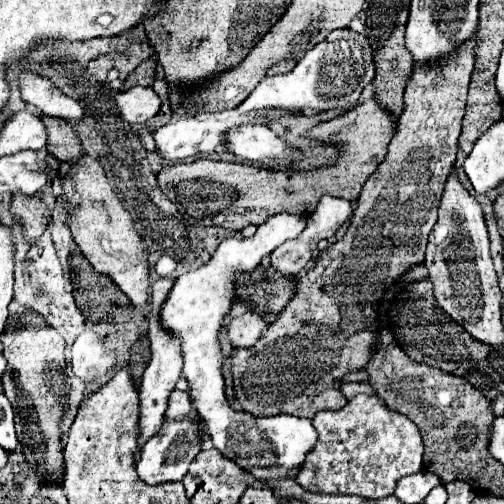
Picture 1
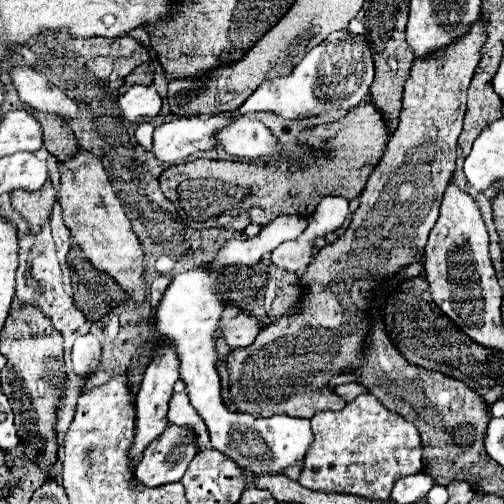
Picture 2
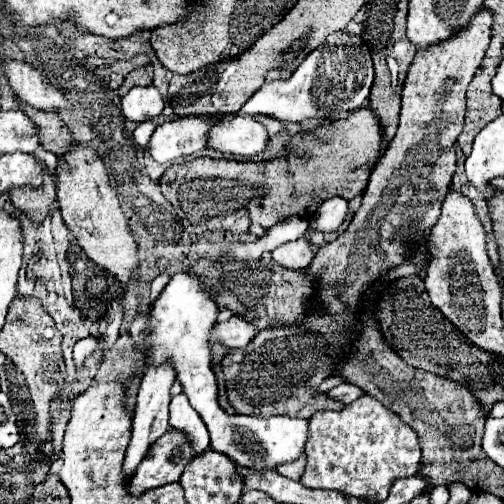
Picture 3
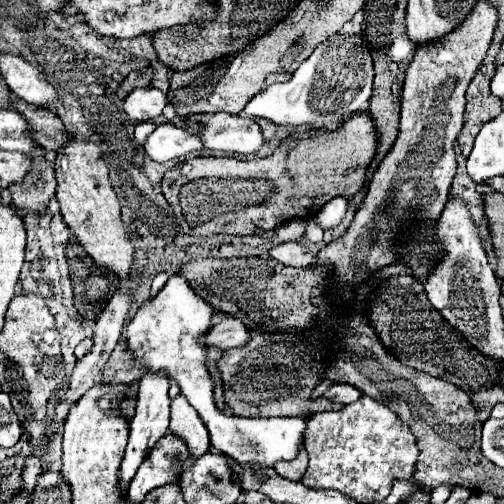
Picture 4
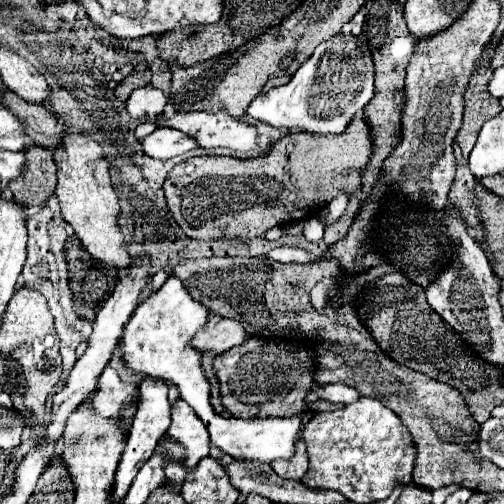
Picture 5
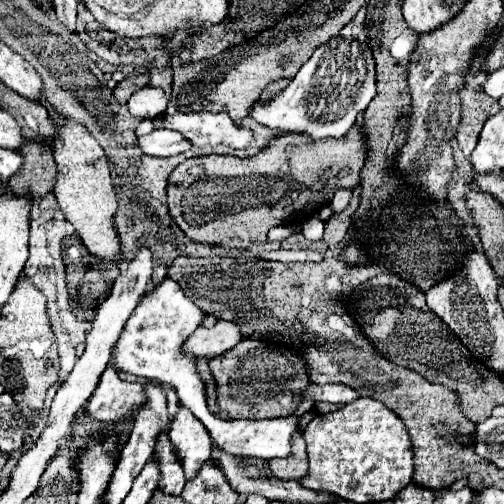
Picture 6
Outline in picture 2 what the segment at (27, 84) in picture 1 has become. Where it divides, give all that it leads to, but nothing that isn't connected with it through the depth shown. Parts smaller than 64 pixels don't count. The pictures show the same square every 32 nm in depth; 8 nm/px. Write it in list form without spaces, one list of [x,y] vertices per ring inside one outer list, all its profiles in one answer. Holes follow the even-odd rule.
[[[14,68],[12,80],[20,100],[34,110],[56,114],[60,118],[78,116],[78,104],[70,100],[60,88],[56,88],[44,74],[32,68]]]

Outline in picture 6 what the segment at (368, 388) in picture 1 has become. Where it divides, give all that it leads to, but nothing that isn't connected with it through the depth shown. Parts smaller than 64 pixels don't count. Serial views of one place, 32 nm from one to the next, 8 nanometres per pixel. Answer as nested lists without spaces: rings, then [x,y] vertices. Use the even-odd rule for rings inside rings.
[[[310,384],[304,390],[304,398],[312,396],[316,402],[332,402],[332,404],[346,404],[358,398],[358,392],[348,388],[346,384]]]

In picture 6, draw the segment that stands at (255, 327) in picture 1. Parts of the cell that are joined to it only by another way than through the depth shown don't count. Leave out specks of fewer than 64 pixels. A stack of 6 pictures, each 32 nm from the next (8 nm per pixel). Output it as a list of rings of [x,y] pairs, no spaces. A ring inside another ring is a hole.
[[[218,320],[212,328],[198,328],[188,340],[184,350],[188,354],[194,354],[196,358],[214,358],[222,352],[234,348],[242,340],[242,332],[238,324],[232,324],[228,320]]]

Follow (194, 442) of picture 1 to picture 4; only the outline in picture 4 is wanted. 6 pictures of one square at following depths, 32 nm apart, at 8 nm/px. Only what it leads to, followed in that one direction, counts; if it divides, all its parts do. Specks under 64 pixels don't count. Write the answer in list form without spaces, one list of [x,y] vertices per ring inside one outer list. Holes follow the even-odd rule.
[[[166,434],[162,436],[158,442],[156,442],[156,448],[152,448],[152,452],[148,454],[148,460],[144,460],[144,464],[140,464],[136,476],[132,478],[132,484],[128,488],[128,500],[132,502],[142,502],[144,496],[158,488],[158,486],[164,486],[164,484],[170,484],[172,482],[172,472],[176,472],[176,468],[182,470],[184,462],[190,458],[190,450],[186,446],[186,442],[176,436],[176,434]]]

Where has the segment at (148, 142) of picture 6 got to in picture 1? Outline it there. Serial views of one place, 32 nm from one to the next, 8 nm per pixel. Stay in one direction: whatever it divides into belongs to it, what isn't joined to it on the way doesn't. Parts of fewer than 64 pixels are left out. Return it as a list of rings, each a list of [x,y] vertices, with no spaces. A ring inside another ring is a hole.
[[[224,110],[224,112],[214,112],[214,114],[196,114],[196,116],[180,116],[168,122],[166,126],[158,128],[154,132],[154,140],[158,146],[158,152],[164,158],[170,160],[186,160],[188,156],[196,154],[210,154],[218,152],[218,146],[228,146],[228,132],[240,124],[264,124],[268,126],[268,118],[264,116],[252,116],[252,114],[238,114],[234,110]]]

